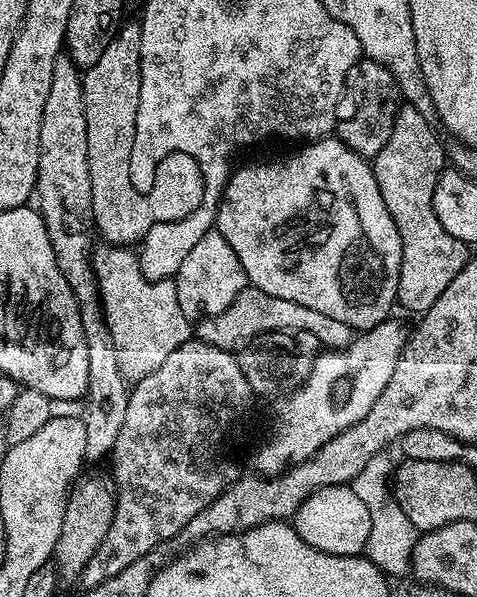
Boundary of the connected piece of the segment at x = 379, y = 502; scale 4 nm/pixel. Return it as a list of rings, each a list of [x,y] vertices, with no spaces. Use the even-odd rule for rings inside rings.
[[[387,453],[376,454],[358,472],[358,476],[350,483],[350,490],[356,493],[356,498],[361,502],[363,513],[370,516],[370,528],[368,529],[368,544],[366,557],[376,565],[385,576],[393,579],[407,575],[412,569],[412,549],[416,547],[418,531],[414,524],[402,512],[402,508],[392,495],[390,483],[394,478],[394,462],[388,459]]]

